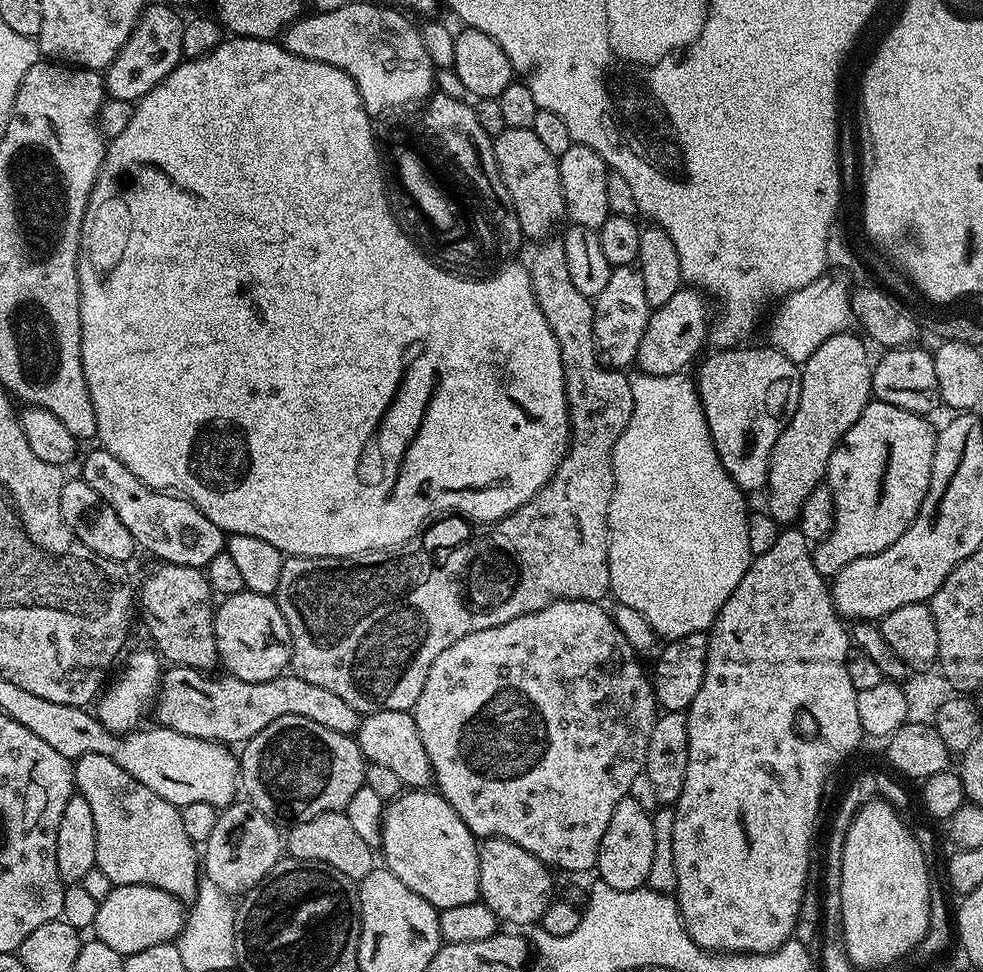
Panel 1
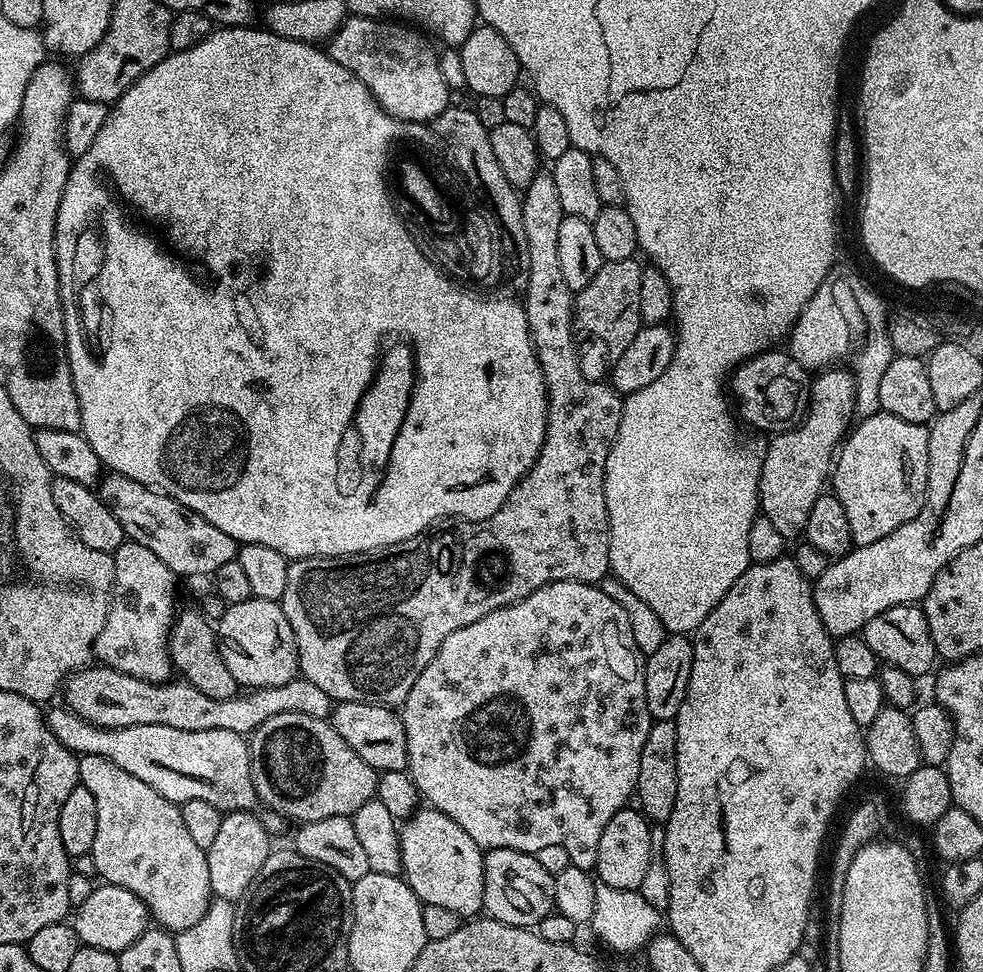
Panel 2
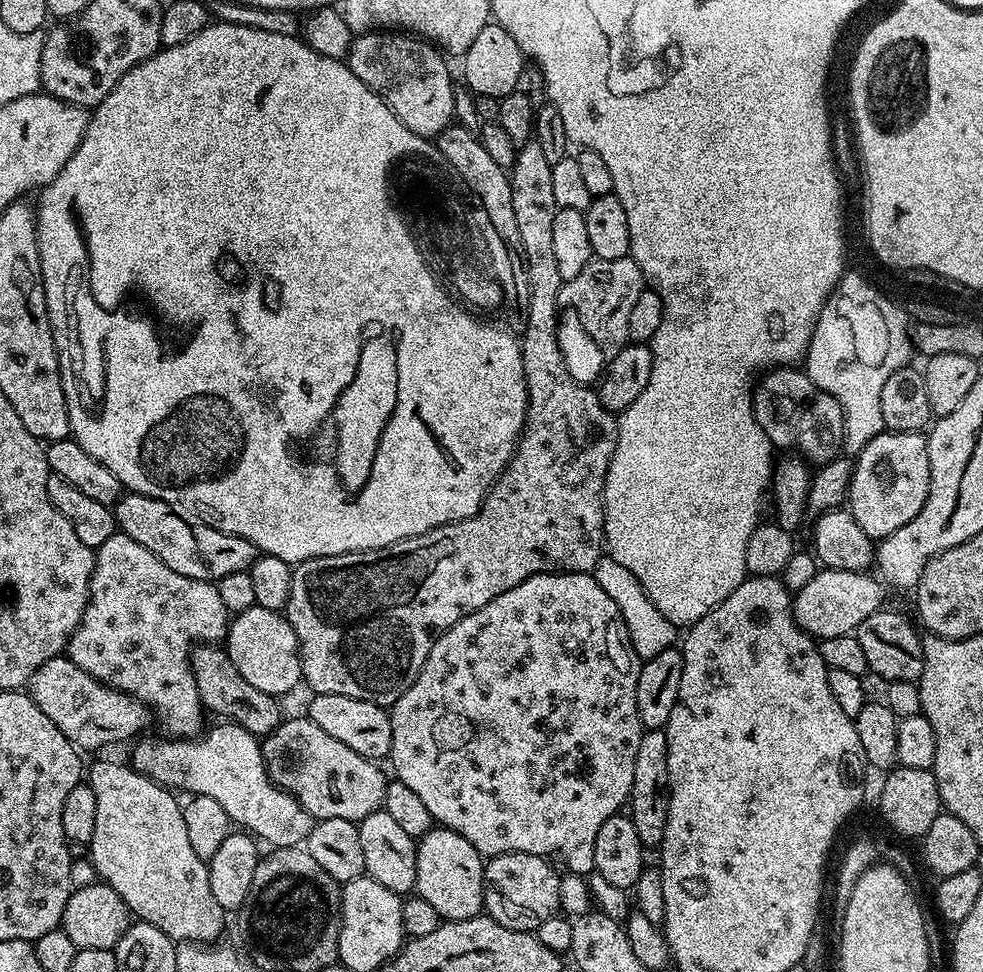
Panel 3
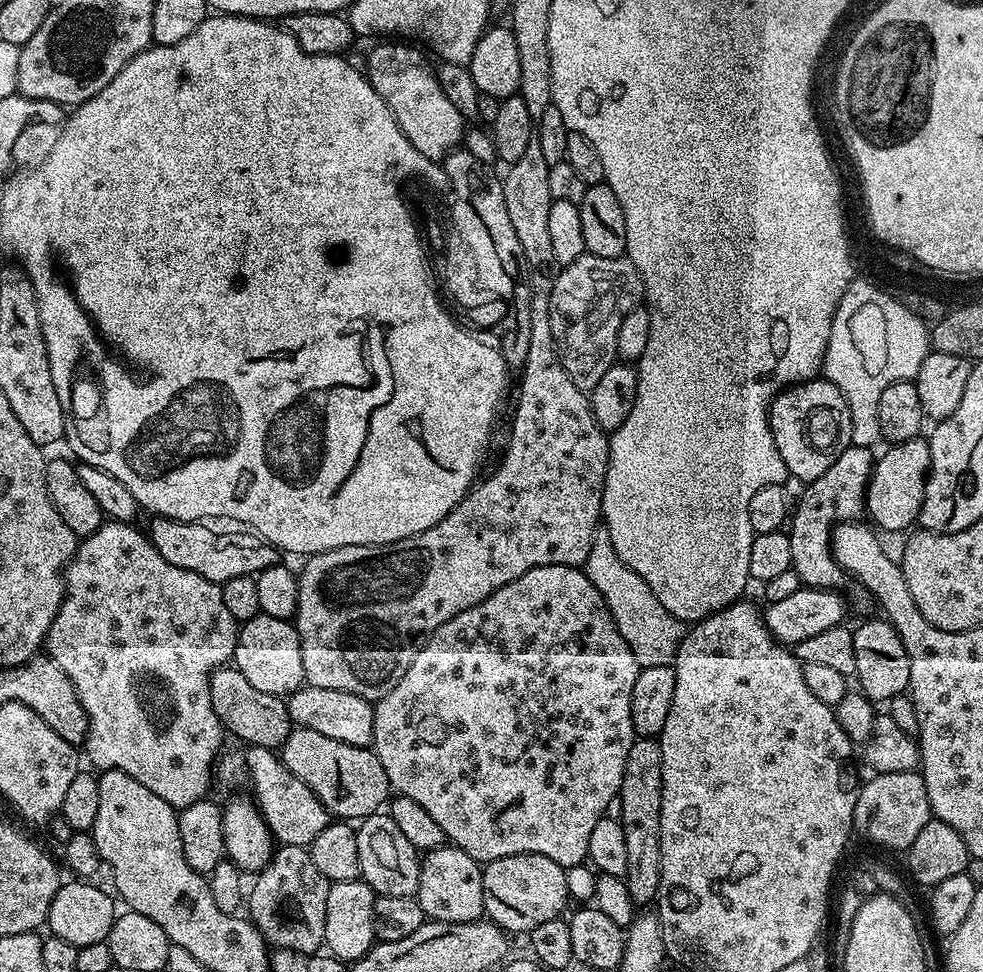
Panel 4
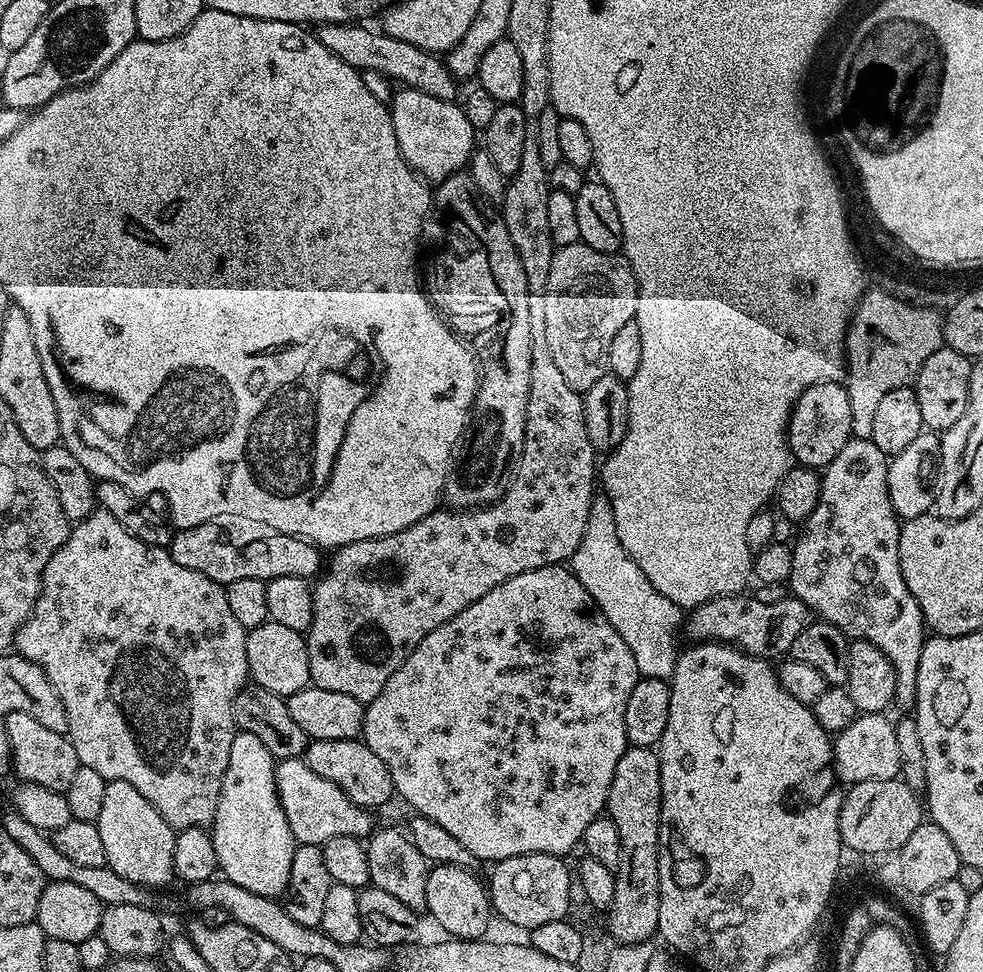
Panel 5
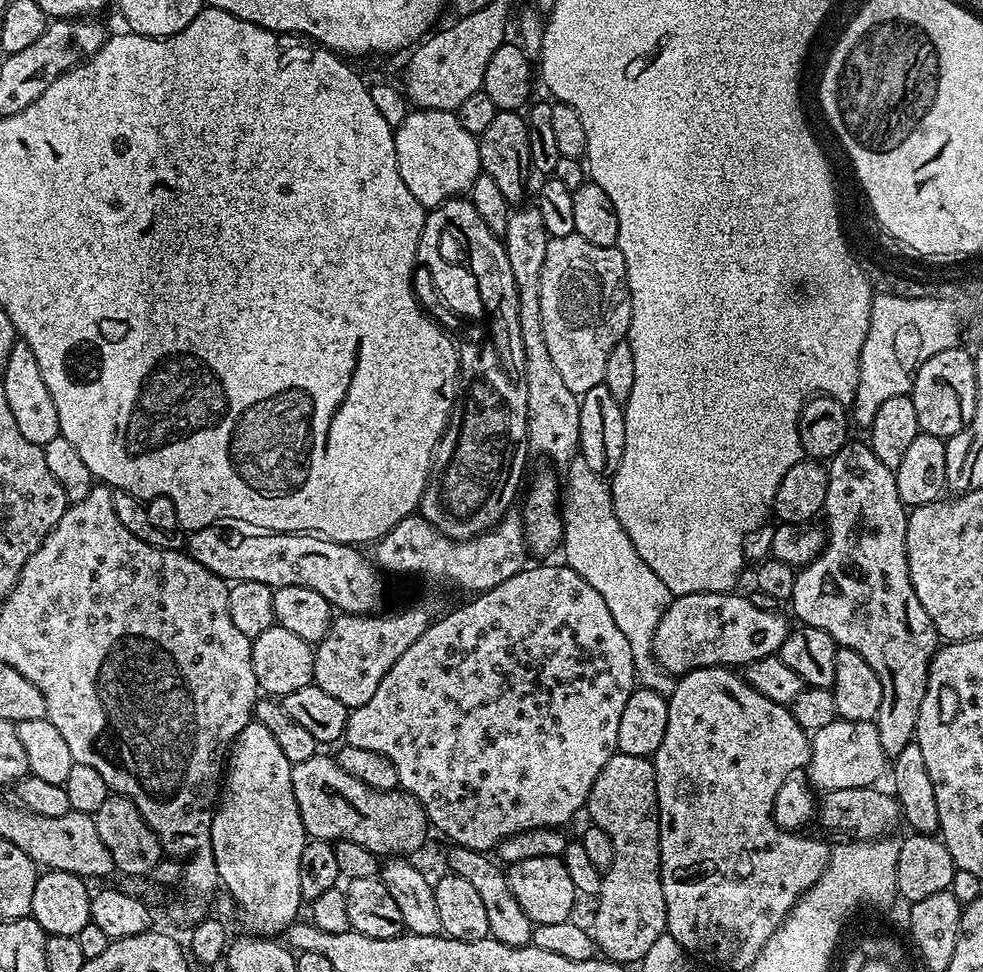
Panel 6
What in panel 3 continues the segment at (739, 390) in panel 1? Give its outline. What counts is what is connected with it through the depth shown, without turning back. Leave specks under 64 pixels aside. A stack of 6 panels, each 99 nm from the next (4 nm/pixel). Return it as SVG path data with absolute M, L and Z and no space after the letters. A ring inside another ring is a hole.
M785 366L763 373L752 394L752 409L762 430L766 430L777 449L793 448L793 453L816 466L841 455L844 447L842 406L830 394L814 386L808 373L799 367Z

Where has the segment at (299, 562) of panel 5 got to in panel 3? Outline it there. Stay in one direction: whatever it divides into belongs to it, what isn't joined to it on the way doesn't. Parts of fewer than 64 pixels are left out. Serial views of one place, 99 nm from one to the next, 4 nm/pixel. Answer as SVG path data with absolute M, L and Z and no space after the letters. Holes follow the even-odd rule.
M137 492L121 495L114 505L116 527L125 532L134 542L146 546L150 554L162 558L170 570L186 574L186 578L217 581L226 574L247 572L256 561L258 550L241 536L219 532L203 522L194 522L192 513L177 504L162 502L162 498L150 498Z

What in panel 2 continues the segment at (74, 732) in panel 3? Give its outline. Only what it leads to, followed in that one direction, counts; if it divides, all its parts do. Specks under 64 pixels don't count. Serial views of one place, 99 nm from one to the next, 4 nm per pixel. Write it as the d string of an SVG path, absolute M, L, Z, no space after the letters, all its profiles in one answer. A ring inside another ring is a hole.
M89 666L72 673L62 685L63 703L78 718L86 718L94 726L103 728L125 728L126 726L174 726L174 730L234 730L234 734L247 737L256 731L262 722L274 718L278 714L310 714L310 718L328 720L332 715L334 701L326 690L314 686L314 682L297 678L290 682L282 682L282 686L257 688L245 691L230 698L210 698L202 694L194 686L190 686L183 678L172 678L167 682L155 684L142 678L134 678L130 674L122 674L107 666Z

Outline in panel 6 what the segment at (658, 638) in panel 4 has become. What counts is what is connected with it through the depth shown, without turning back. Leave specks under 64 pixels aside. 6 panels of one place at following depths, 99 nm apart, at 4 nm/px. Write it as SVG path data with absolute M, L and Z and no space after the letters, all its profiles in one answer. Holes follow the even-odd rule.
M575 459L567 465L568 484L566 480L566 501L564 513L564 543L562 560L573 568L606 602L610 615L626 642L630 642L630 654L634 654L634 674L637 685L646 690L654 690L665 698L671 696L677 677L673 676L664 665L656 661L652 655L654 646L654 630L658 630L658 622L662 614L672 603L672 591L642 562L638 550L634 550L634 542L630 542L630 534L618 522L618 514L614 510L612 489L609 481L599 472L590 470L582 459Z

